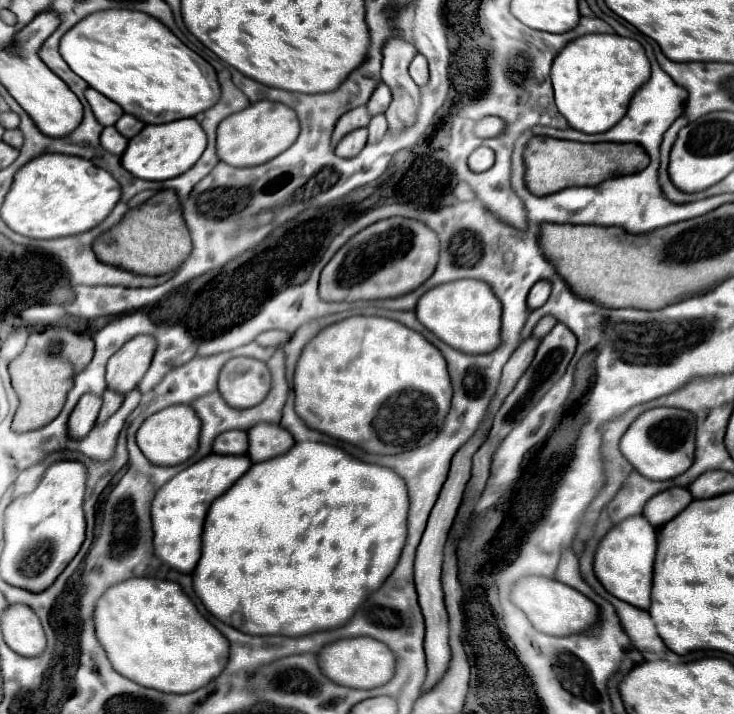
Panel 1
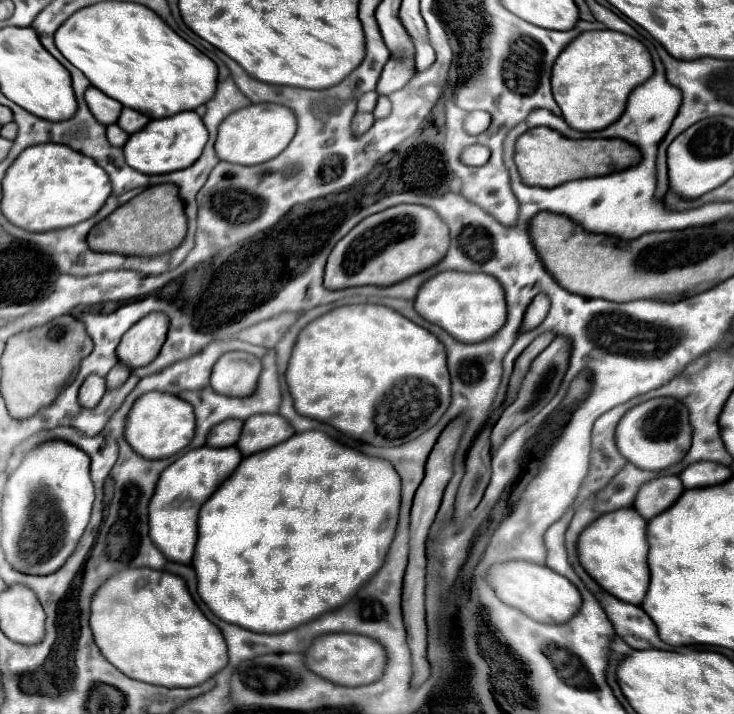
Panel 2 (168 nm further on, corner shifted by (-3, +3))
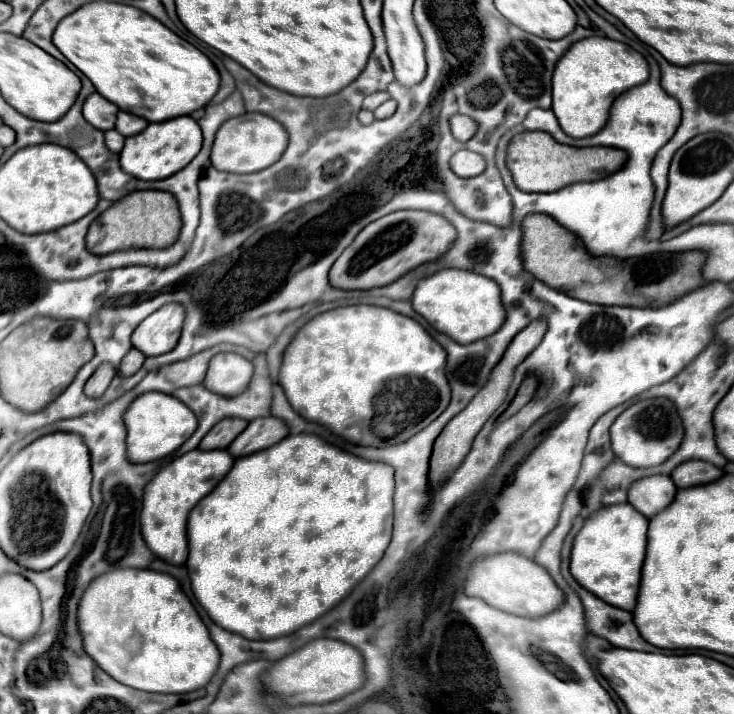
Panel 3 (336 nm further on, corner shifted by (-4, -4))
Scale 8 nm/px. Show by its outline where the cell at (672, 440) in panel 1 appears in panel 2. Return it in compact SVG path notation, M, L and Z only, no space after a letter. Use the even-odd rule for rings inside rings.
M657 397L631 407L615 429L619 453L639 469L659 471L677 463L691 445L691 425L685 405L673 397Z

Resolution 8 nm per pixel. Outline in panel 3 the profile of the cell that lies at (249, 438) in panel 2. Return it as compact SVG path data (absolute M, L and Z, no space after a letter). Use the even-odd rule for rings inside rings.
M276 416L258 418L248 424L248 428L234 440L234 444L230 444L228 452L234 458L242 458L242 456L266 450L278 444L280 440L284 440L286 436L288 436L288 426L284 424L284 420Z

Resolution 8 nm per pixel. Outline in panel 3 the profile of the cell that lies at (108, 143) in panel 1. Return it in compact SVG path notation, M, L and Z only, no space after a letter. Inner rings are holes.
M108 130L106 134L106 146L112 150L112 152L122 152L122 148L124 148L124 136L120 134L120 132L116 132L116 130Z

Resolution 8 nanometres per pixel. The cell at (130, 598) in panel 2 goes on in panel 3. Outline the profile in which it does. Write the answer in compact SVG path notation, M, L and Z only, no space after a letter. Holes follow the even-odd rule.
M114 568L114 572L98 576L96 580L92 580L90 588L86 588L80 600L78 626L88 656L118 682L138 690L164 692L164 694L192 692L208 686L220 664L218 646L210 640L206 624L200 620L192 602L182 592L178 580L164 572Z

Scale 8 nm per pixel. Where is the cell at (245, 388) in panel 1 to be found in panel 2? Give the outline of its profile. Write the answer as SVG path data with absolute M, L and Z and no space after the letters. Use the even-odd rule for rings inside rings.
M231 351L221 355L213 365L211 387L217 393L229 397L247 397L257 387L257 377L261 375L261 361L243 351Z

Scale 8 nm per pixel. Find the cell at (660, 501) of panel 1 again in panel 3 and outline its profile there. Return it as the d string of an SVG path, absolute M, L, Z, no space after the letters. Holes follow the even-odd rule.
M650 476L638 480L634 488L630 488L628 502L642 512L646 518L656 516L666 508L676 496L676 486L668 476Z

